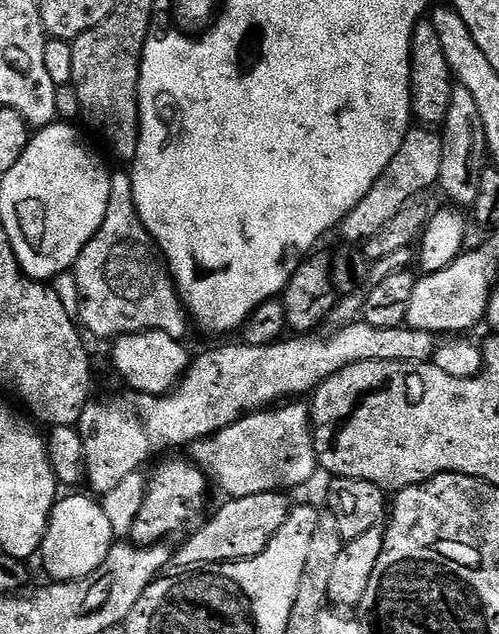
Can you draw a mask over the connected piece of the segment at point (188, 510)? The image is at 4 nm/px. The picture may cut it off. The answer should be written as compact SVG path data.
M192 460L163 462L154 471L153 477L151 473L143 507L129 532L132 544L160 545L166 539L173 539L169 537L175 536L180 529L188 530L202 516L200 513L205 509L209 489L211 490L210 478L205 470Z

